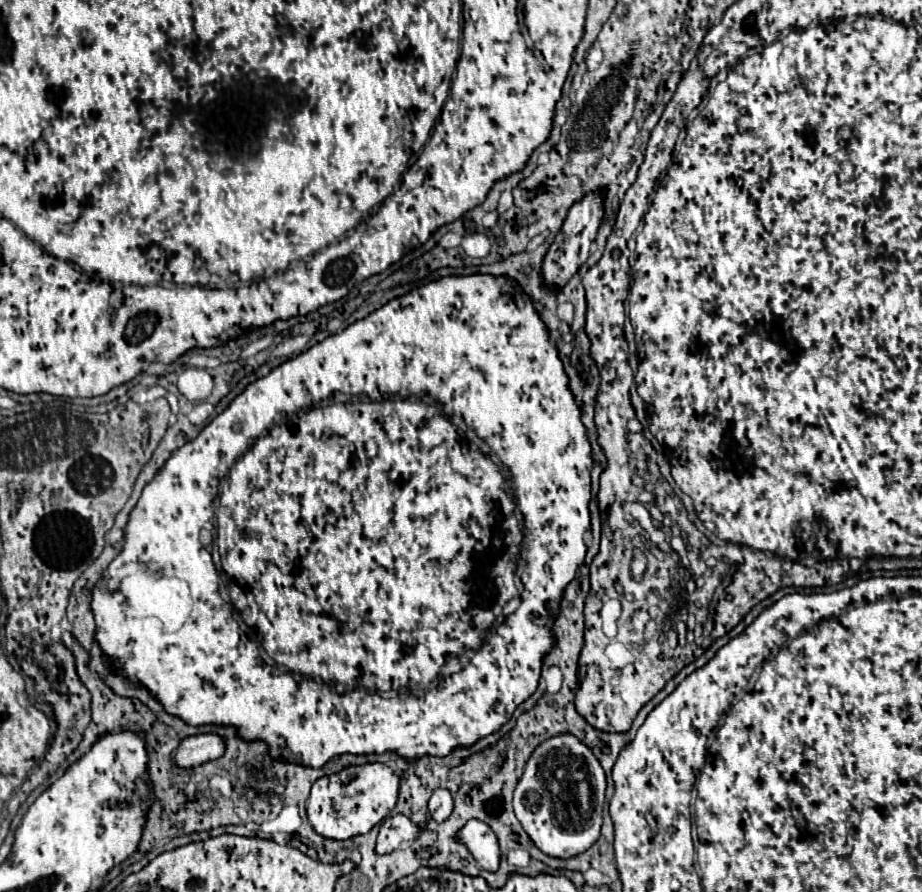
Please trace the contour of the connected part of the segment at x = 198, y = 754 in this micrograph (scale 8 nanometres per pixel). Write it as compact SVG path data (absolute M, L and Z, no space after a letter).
M201 733L181 741L175 751L175 763L183 767L201 765L203 761L213 761L225 753L225 739L215 733Z

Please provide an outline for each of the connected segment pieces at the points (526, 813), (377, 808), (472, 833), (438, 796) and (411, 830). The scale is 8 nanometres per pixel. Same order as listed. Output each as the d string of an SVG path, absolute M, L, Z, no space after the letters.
M553 735L539 743L513 793L515 817L531 841L551 857L573 857L589 849L601 831L605 801L605 771L593 751L575 735Z
M365 763L347 767L335 775L325 775L311 787L307 801L307 817L313 829L329 839L347 839L367 833L373 825L383 821L395 807L399 797L401 777L385 763Z
M479 819L467 821L457 831L457 839L459 839L459 843L463 843L469 849L469 853L477 859L477 863L483 869L497 871L501 851L499 851L497 837L495 837L495 833L491 831L491 827L487 823L483 823Z
M441 787L435 789L435 793L429 799L429 813L437 823L443 823L453 813L453 797L449 789L441 789Z
M393 815L387 817L381 823L379 835L377 835L377 845L375 845L375 853L377 855L385 855L395 851L401 843L411 843L421 835L421 825L413 823L409 817L405 815Z

